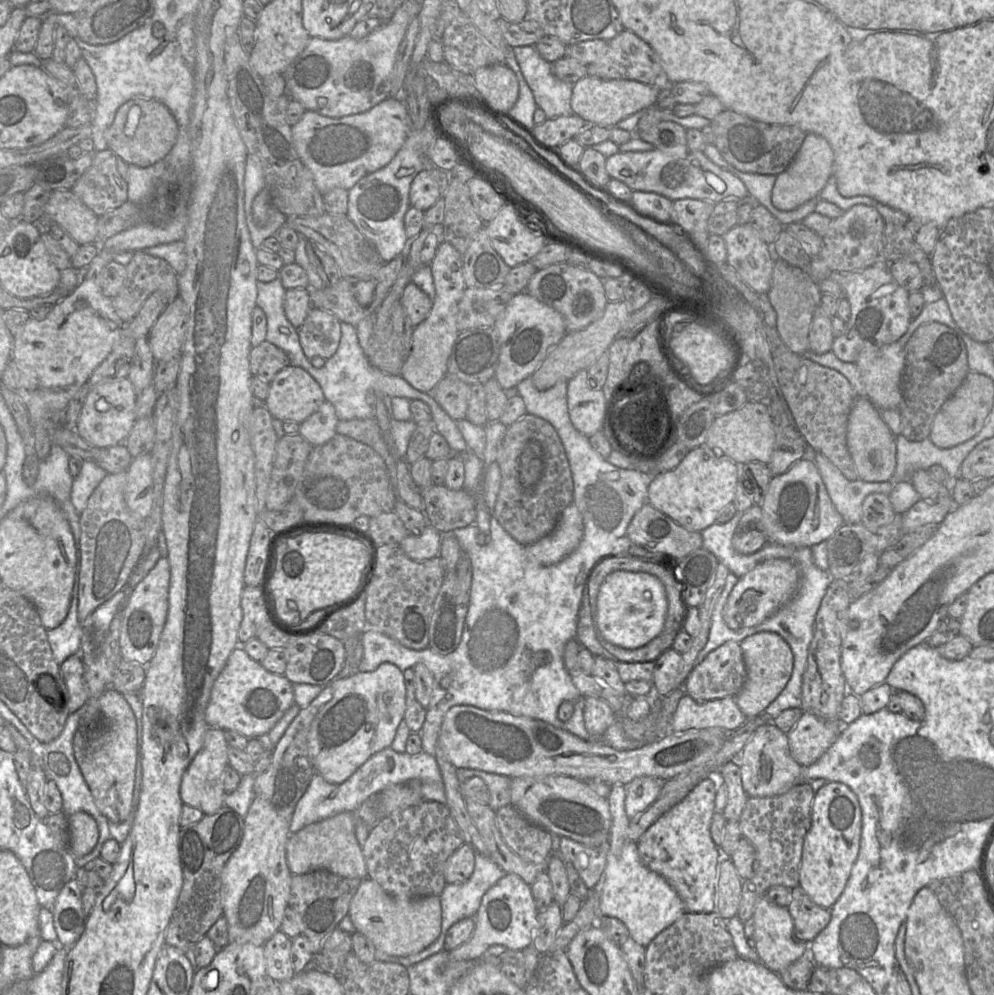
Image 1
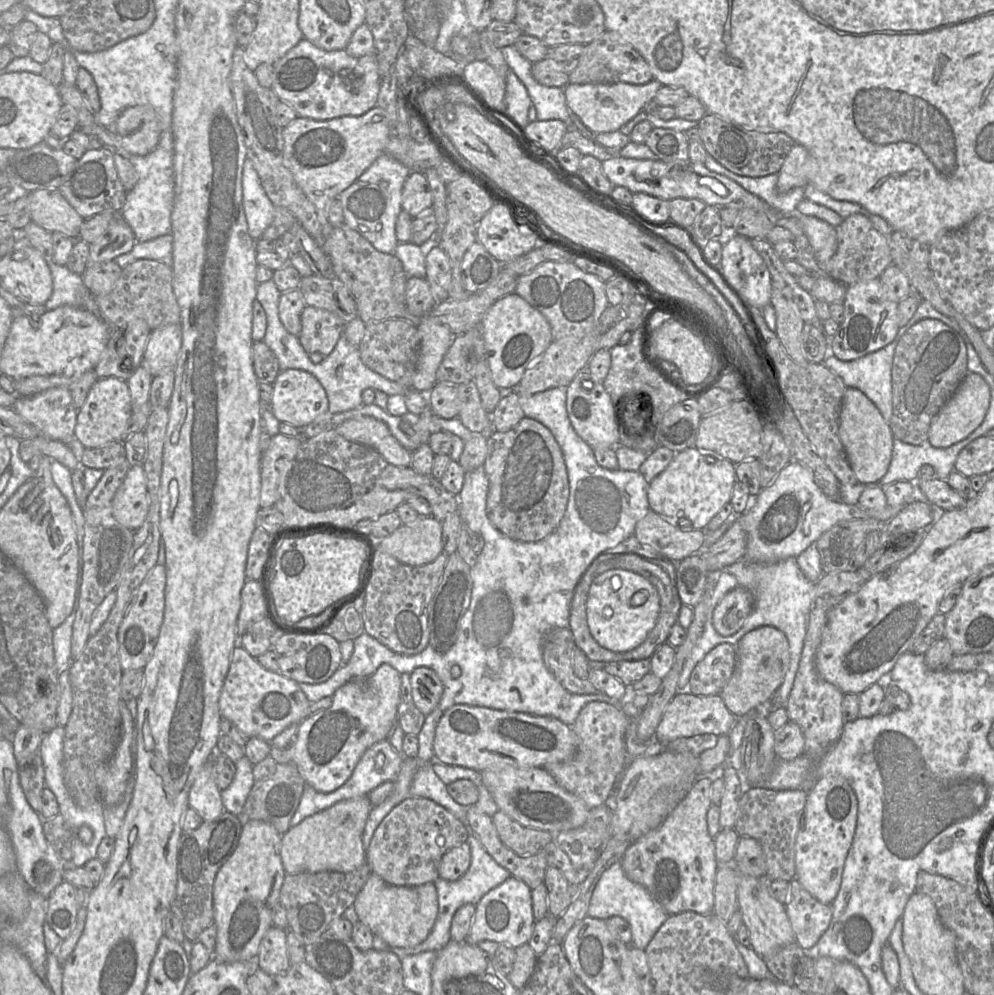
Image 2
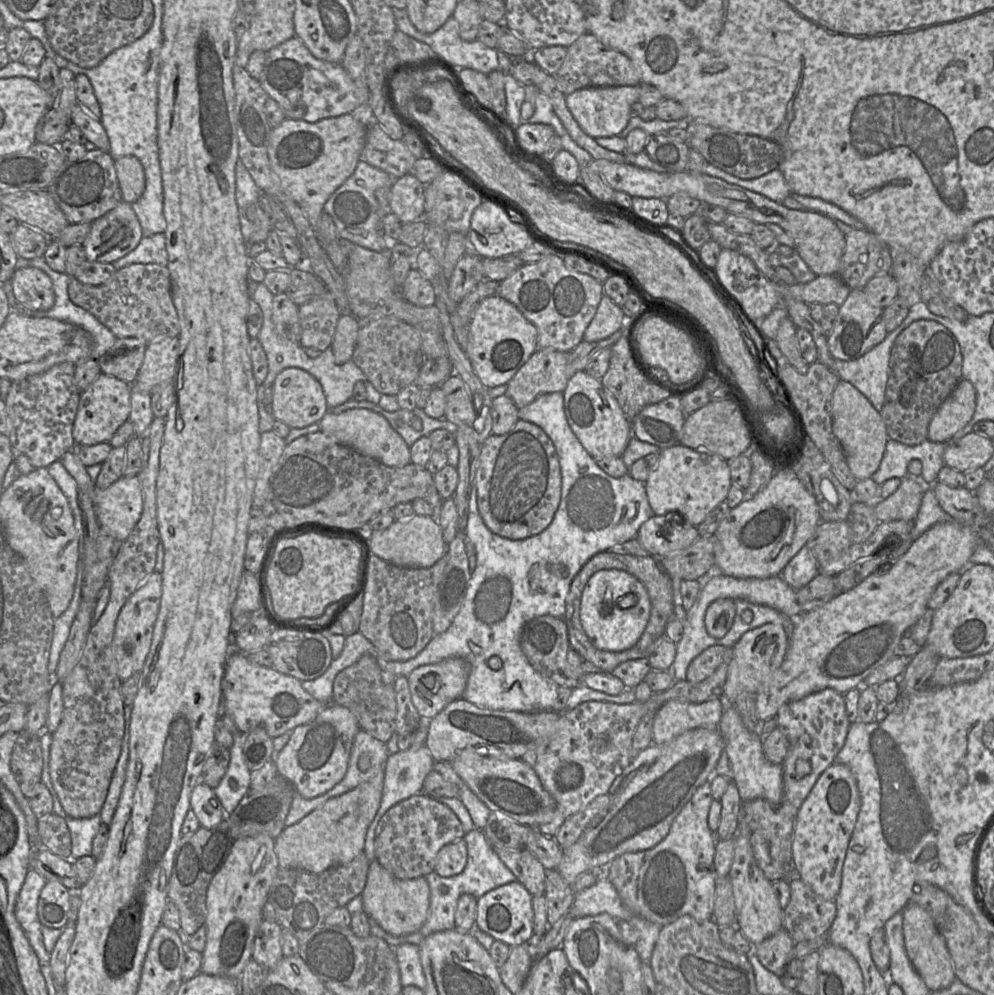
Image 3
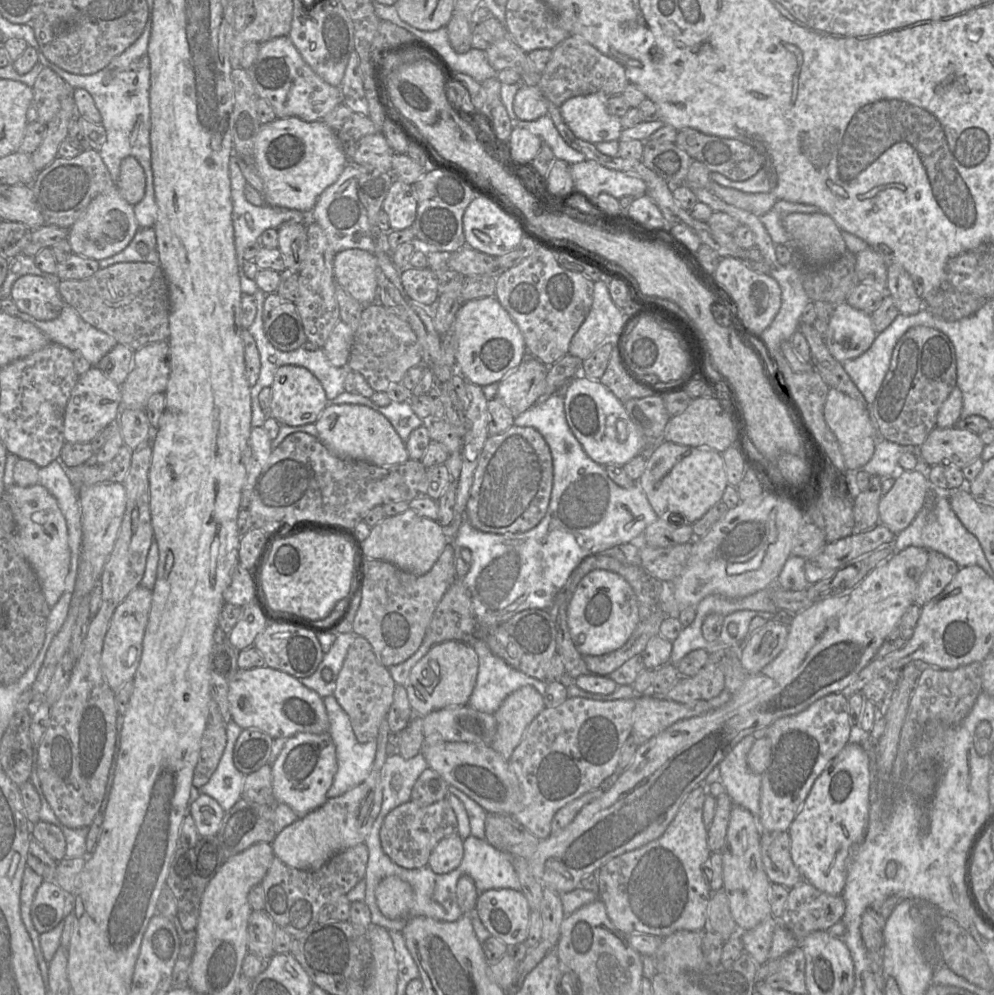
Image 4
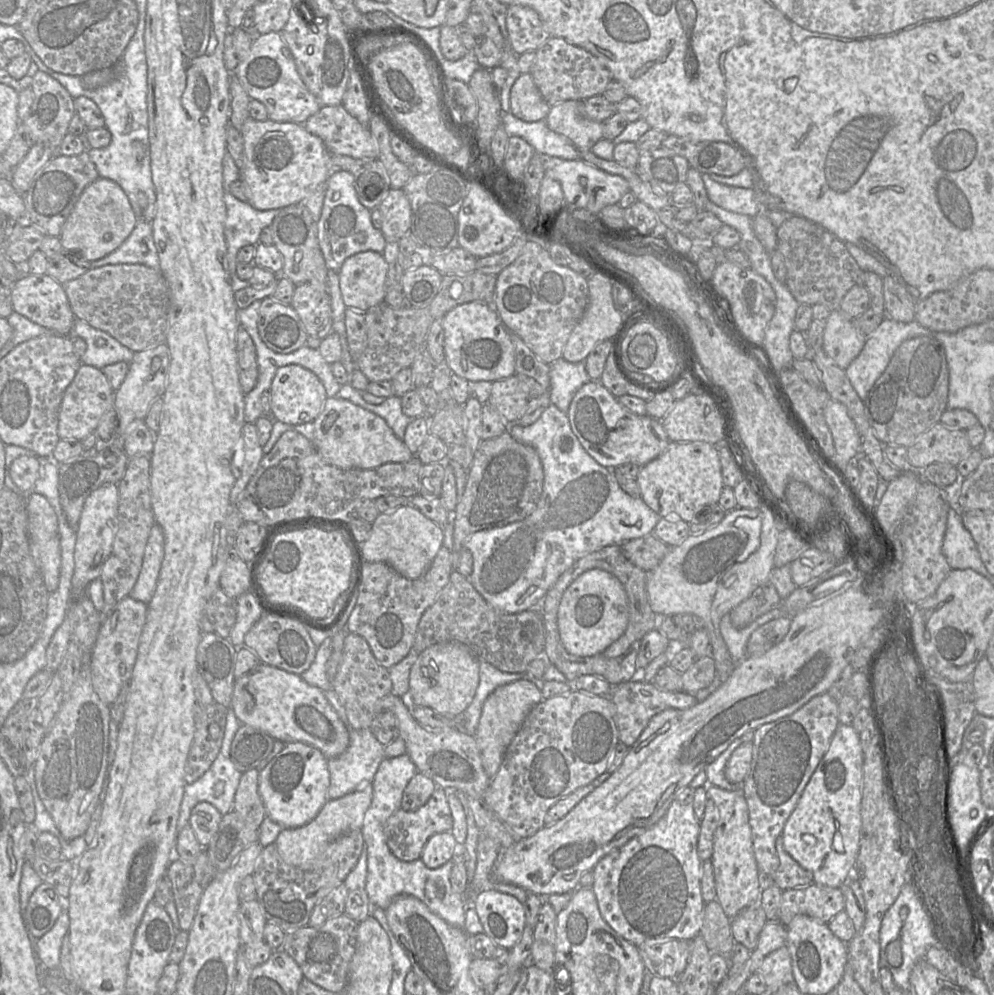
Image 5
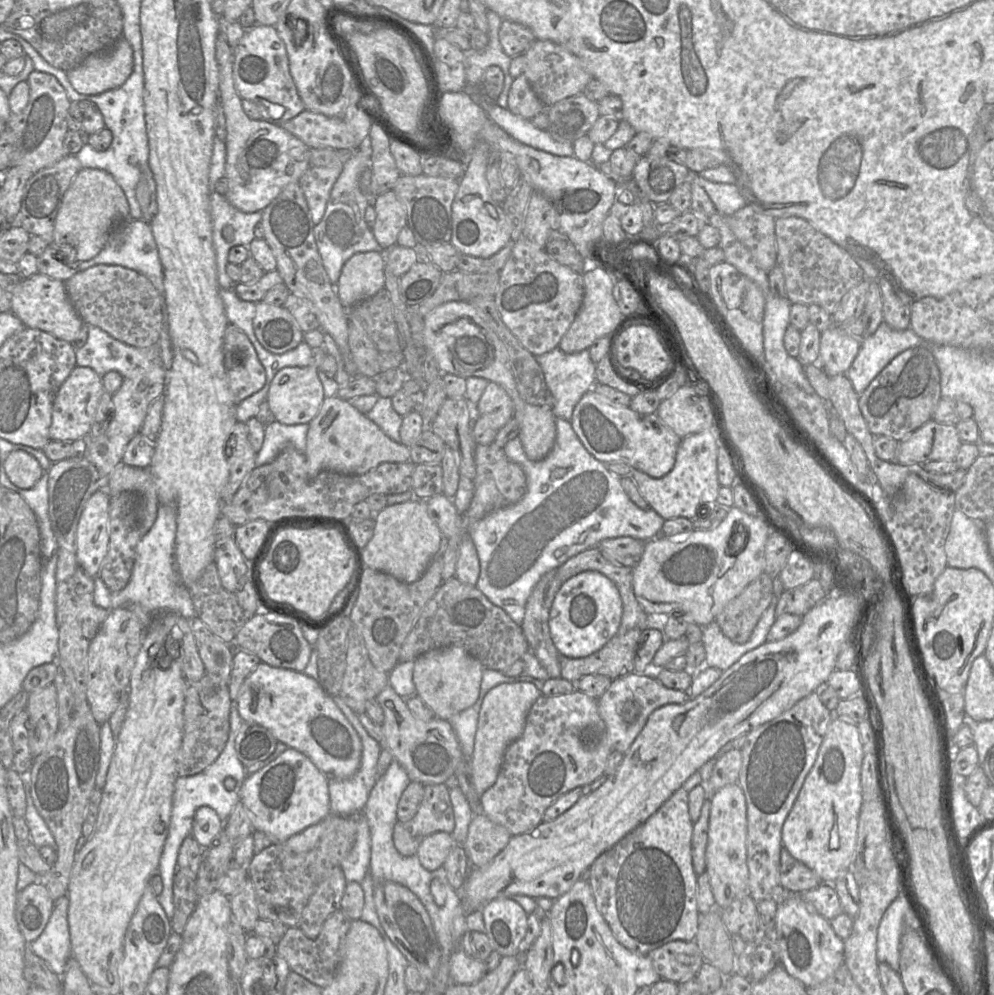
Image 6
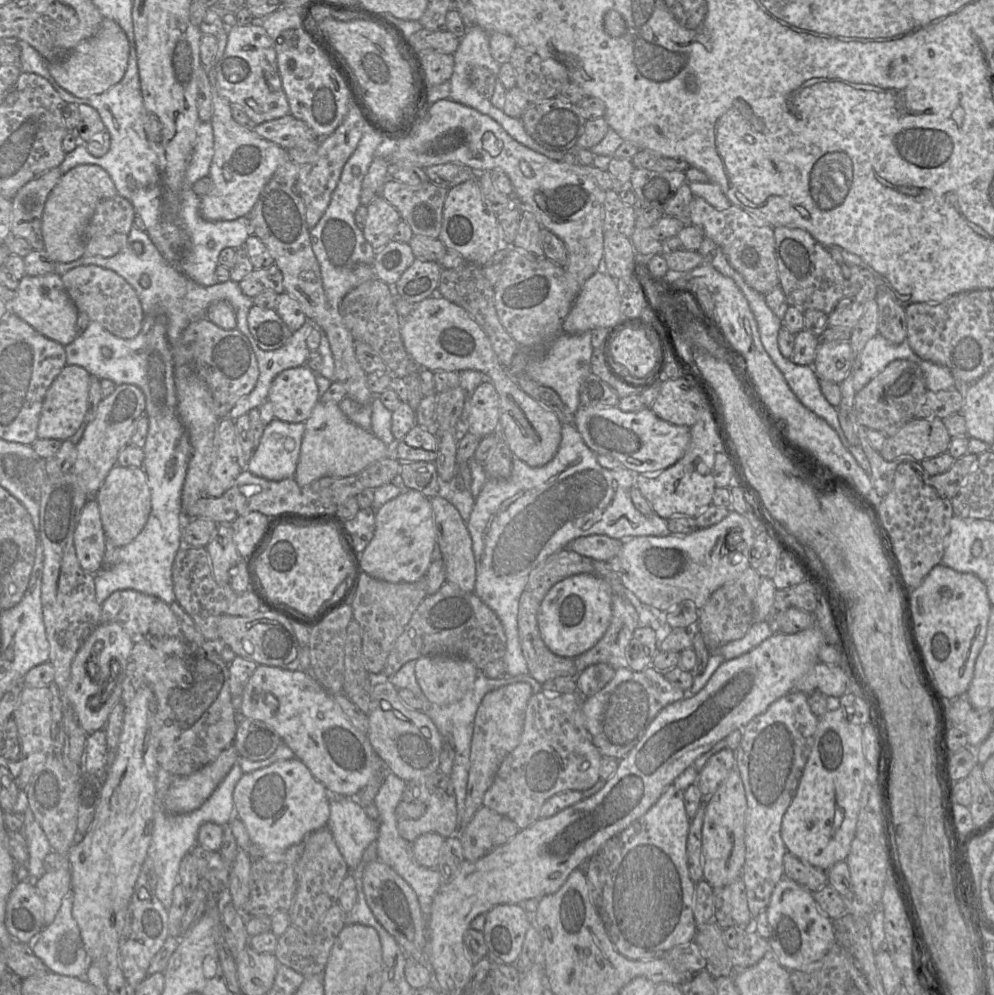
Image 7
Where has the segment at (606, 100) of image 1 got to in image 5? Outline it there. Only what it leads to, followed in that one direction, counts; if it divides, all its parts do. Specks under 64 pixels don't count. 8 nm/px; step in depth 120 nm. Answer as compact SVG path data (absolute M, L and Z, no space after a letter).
M566 100L551 106L546 117L548 127L568 137L579 151L591 150L603 138L603 123L580 114L583 100Z

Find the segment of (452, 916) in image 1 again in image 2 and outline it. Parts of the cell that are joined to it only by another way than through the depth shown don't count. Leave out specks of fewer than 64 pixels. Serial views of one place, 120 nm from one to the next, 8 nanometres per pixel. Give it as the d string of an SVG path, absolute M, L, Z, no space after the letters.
M470 833L466 843L469 844L471 853L471 863L467 872L456 881L447 881L438 877L433 882L438 894L438 915L428 937L414 947L403 948L389 946L380 937L374 935L373 948L375 950L392 952L400 959L425 951L440 951L451 941L450 927L455 912L465 904L473 904L476 906L485 894L511 877L511 874L488 854L476 835Z

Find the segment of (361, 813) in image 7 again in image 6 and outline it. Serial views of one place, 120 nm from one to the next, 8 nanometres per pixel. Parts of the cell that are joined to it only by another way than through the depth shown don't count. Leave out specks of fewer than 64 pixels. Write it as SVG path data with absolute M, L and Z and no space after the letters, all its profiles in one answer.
M363 815L348 816L357 820L357 833L355 843L341 863L347 882L358 882L364 879L370 869L371 860L371 834L368 822Z

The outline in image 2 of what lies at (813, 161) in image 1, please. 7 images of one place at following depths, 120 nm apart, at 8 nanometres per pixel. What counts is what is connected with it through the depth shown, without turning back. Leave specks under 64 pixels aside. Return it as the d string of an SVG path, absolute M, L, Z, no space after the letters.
M795 143L778 172L777 191L784 194L796 187L805 187L809 180L804 172L804 164L809 157L808 150Z

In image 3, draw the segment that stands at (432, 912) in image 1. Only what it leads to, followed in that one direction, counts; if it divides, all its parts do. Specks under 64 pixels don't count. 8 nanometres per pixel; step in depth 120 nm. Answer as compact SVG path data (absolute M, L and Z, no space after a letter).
M376 859L369 862L367 881L361 893L363 911L387 933L403 936L418 931L426 921L430 907L430 888L425 877L398 879Z

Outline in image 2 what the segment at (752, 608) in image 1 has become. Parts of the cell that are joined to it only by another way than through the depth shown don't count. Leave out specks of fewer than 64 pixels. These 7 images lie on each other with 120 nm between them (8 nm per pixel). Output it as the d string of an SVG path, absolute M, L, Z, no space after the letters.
M737 586L729 591L713 611L712 622L722 636L736 633L752 611L754 598L750 591Z

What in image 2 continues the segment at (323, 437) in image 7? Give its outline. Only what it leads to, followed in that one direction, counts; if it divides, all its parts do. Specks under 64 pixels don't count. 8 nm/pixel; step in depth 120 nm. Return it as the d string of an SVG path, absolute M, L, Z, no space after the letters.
M373 417L349 419L334 428L347 440L377 450L392 465L411 466L412 452L397 441L385 423Z

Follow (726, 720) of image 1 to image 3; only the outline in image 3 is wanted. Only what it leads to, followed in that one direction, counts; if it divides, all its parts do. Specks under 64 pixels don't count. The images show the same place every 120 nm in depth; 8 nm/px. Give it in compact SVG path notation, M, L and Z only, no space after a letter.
M719 698L703 703L670 700L661 706L652 727L652 743L663 745L686 731L705 728L718 730L723 713Z

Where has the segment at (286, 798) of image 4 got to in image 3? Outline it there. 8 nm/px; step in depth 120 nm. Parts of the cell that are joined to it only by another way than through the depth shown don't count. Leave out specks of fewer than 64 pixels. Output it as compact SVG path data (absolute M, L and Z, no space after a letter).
M336 703L324 705L313 721L291 731L289 741L275 759L278 773L291 781L305 799L326 793L344 778L353 739L359 730L357 719L349 709Z

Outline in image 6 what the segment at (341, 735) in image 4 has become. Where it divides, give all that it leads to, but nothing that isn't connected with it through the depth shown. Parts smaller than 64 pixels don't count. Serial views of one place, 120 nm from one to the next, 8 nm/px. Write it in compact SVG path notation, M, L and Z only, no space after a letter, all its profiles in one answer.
M335 695L332 697L335 704L339 707L341 712L356 730L361 743L362 743L362 754L359 768L349 778L346 779L338 779L332 777L328 779L328 789L329 789L329 797L330 797L330 810L334 815L339 816L359 816L362 815L363 809L367 803L367 800L370 795L370 791L376 784L378 779L377 775L377 762L379 755L382 751L381 745L372 738L363 725L360 723L357 714L355 714L341 699L339 695Z

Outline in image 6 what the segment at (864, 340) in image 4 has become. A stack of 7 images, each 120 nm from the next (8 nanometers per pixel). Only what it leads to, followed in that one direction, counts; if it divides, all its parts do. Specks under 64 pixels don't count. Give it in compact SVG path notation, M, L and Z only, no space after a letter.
M835 324L821 332L819 364L828 376L845 374L855 360L862 339L841 332Z

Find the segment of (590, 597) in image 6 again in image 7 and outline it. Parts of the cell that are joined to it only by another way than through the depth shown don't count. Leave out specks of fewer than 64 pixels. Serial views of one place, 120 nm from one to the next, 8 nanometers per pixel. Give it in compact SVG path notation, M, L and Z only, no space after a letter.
M596 574L570 576L555 584L544 597L538 612L538 626L545 645L554 654L575 658L593 648L604 636L612 618L609 583Z

